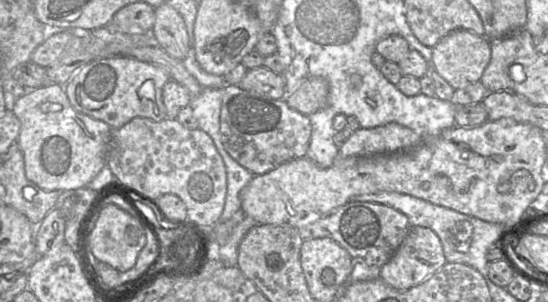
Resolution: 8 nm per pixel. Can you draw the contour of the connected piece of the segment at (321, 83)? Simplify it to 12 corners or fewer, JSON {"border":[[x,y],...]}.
{"border":[[309,77],[290,96],[291,109],[306,116],[328,106],[329,85]]}

